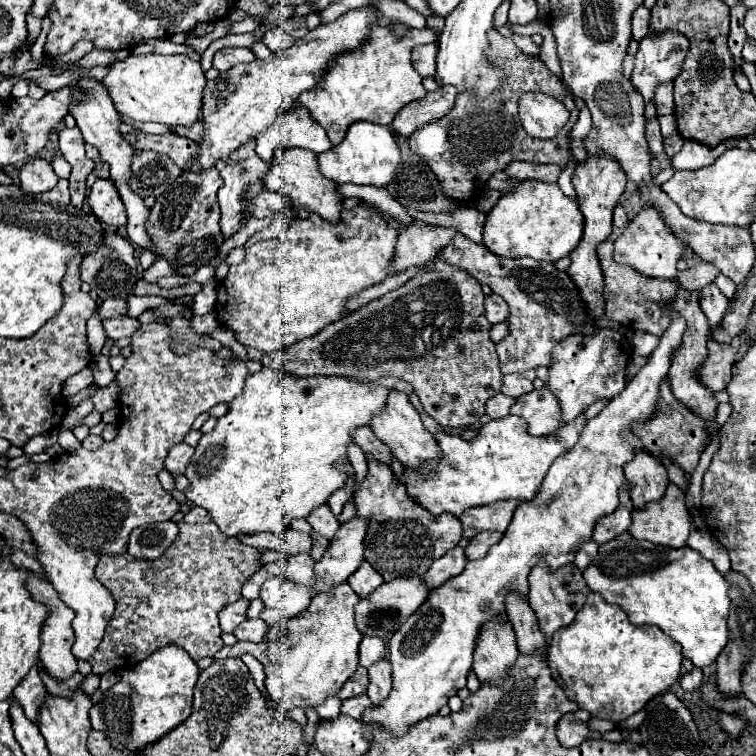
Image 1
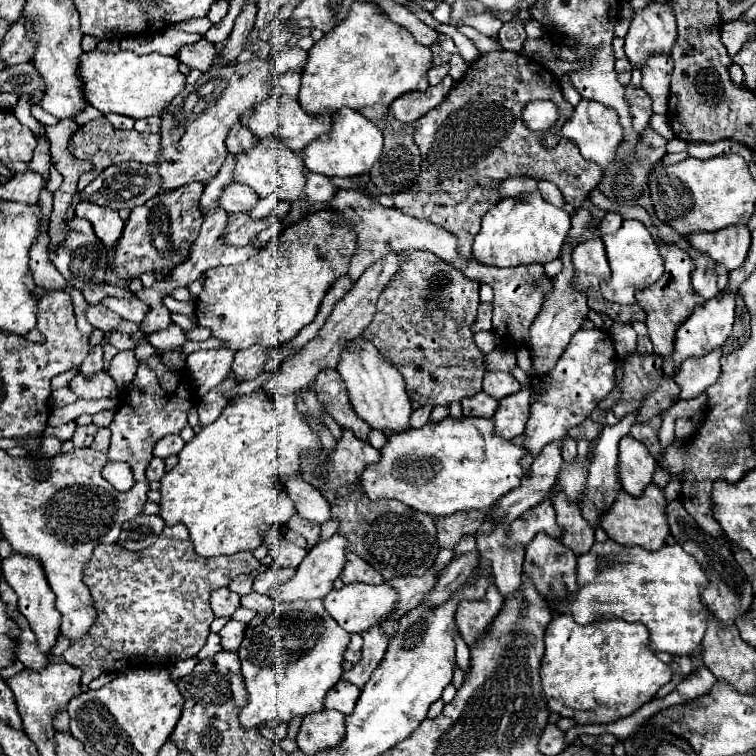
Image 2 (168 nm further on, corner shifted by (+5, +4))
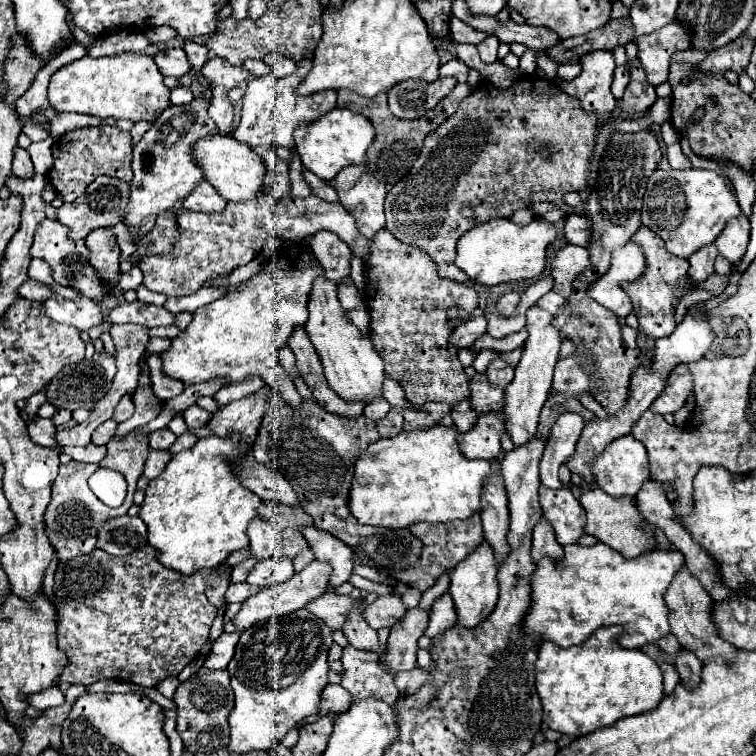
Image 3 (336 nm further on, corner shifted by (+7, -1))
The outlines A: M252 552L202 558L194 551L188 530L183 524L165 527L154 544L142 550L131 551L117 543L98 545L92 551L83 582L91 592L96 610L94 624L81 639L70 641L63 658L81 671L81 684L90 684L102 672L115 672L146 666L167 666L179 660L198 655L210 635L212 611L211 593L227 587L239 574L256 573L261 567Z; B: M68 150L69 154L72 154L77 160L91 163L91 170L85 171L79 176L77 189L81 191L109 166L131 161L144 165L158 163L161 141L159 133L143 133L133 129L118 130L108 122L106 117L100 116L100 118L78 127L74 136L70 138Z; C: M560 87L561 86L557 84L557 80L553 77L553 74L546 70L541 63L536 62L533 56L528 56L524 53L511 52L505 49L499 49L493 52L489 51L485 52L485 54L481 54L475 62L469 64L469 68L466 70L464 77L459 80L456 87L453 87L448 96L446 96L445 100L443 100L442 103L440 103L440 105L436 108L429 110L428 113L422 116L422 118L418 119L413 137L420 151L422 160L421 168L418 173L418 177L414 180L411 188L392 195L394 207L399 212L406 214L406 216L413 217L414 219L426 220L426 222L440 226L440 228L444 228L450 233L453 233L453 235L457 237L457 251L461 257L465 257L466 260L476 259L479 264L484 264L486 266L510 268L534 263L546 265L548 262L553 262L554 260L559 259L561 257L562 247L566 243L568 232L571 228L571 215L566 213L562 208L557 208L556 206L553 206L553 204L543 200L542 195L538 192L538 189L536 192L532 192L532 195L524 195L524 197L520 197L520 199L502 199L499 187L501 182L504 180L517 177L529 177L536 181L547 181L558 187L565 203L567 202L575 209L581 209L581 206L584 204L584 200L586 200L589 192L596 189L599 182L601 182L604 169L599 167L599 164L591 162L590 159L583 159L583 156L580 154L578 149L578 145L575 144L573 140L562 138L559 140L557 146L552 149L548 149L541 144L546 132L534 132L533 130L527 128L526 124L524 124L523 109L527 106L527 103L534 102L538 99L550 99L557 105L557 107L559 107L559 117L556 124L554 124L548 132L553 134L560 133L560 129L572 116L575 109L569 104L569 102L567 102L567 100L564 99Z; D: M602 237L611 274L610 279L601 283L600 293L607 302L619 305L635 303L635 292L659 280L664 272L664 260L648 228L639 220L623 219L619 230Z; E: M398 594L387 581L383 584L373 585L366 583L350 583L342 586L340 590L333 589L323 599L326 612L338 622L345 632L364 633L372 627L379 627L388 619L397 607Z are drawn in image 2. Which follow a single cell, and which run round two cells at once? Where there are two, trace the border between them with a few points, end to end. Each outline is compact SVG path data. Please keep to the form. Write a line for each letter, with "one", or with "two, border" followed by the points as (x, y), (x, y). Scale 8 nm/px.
A: one
B: one
C: two, border (502, 200), (499, 200), (481, 218), (480, 227), (472, 240), (471, 255), (473, 258)
D: one
E: one

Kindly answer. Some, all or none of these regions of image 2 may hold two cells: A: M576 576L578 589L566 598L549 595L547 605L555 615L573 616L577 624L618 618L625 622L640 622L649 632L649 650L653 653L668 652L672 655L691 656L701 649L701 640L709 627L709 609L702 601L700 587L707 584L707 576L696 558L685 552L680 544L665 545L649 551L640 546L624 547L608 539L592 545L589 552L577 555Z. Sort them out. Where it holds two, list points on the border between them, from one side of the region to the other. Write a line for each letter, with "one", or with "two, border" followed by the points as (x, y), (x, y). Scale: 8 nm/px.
A: one

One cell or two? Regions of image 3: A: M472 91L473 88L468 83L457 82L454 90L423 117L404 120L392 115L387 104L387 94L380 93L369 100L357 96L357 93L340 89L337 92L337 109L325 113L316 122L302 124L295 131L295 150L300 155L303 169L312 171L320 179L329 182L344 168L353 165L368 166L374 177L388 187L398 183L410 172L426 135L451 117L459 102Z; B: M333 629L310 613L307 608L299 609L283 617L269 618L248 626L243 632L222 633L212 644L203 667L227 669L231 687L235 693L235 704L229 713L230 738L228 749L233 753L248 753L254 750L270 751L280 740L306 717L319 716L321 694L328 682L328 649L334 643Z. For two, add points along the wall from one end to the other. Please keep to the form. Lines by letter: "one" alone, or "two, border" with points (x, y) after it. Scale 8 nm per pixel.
A: two, border (337, 108), (348, 108), (358, 112), (373, 126), (374, 138), (366, 150), (367, 165)
B: two, border (241, 632), (234, 650), (227, 668)

